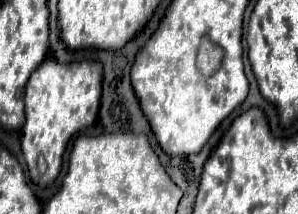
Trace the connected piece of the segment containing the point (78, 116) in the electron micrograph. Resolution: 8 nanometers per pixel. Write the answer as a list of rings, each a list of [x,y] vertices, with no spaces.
[[[45,59],[39,69],[29,77],[27,89],[25,89],[25,115],[27,121],[23,125],[23,137],[21,137],[21,151],[25,155],[31,179],[47,187],[51,185],[63,167],[63,153],[67,149],[69,139],[79,133],[85,127],[91,127],[99,113],[99,97],[101,97],[101,63],[95,61],[81,61],[81,63],[55,63],[55,59]]]

